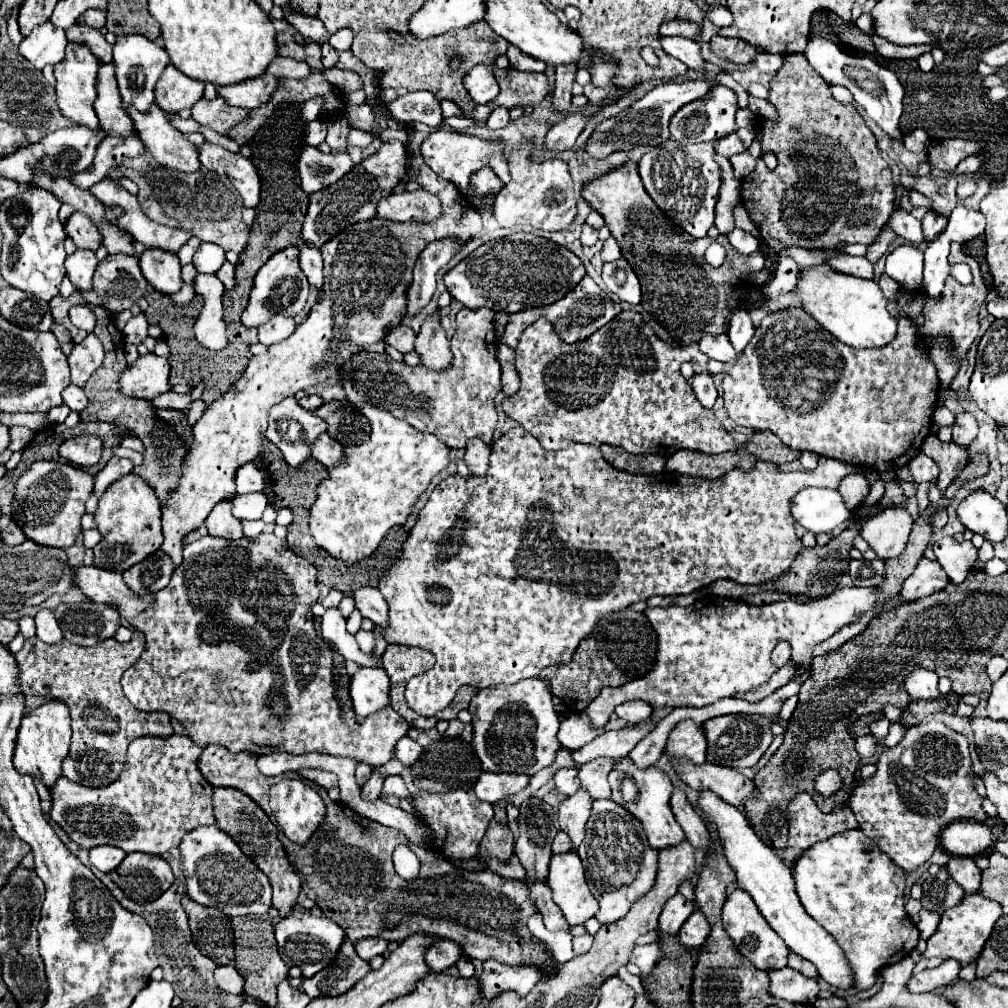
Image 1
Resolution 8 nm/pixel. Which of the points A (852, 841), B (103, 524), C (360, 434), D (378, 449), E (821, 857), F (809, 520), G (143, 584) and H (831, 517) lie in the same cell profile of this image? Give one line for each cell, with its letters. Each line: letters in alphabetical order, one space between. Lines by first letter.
A E
B
C
D
F H
G

